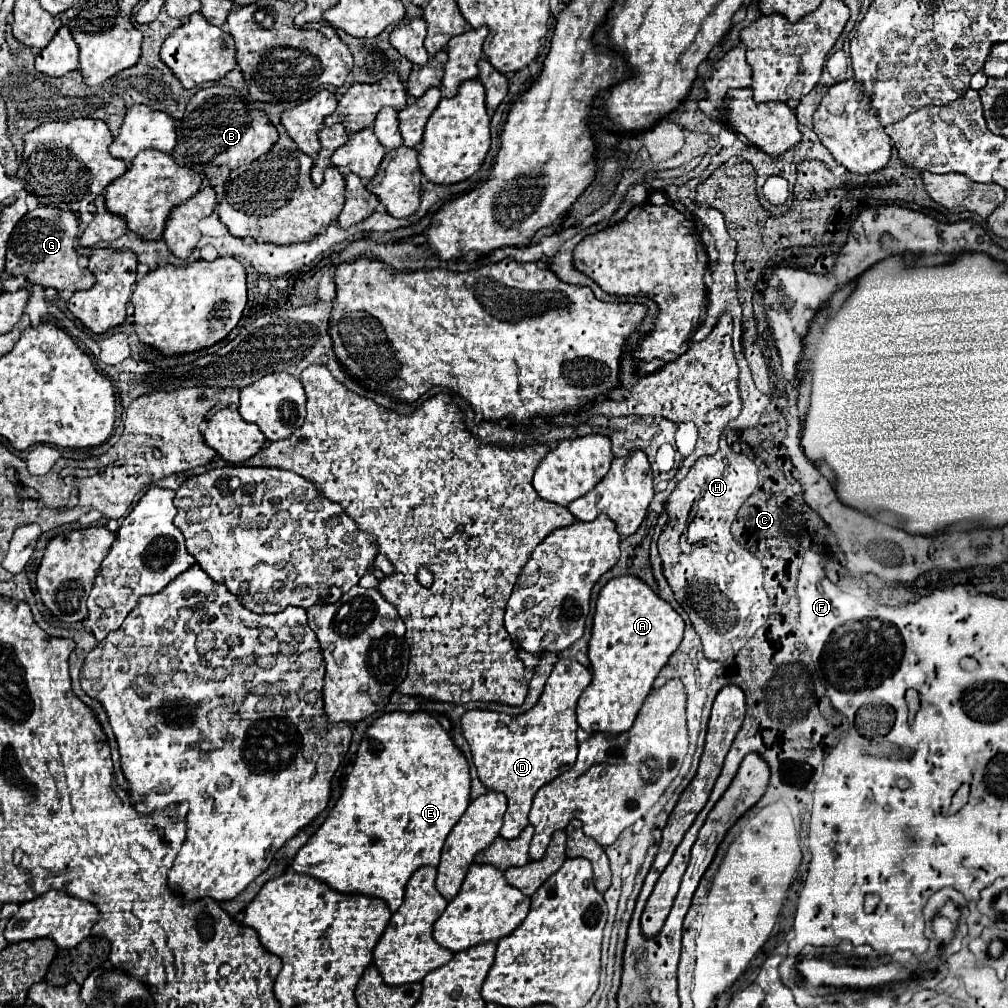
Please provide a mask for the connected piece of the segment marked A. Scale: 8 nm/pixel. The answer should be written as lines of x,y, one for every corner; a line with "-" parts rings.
619,576
609,580
597,600
593,632
589,640
589,660
593,682
577,702
579,726
593,732
621,734
629,730
651,692
653,680
667,664
673,650
683,640
685,620
669,602
659,598
643,580

